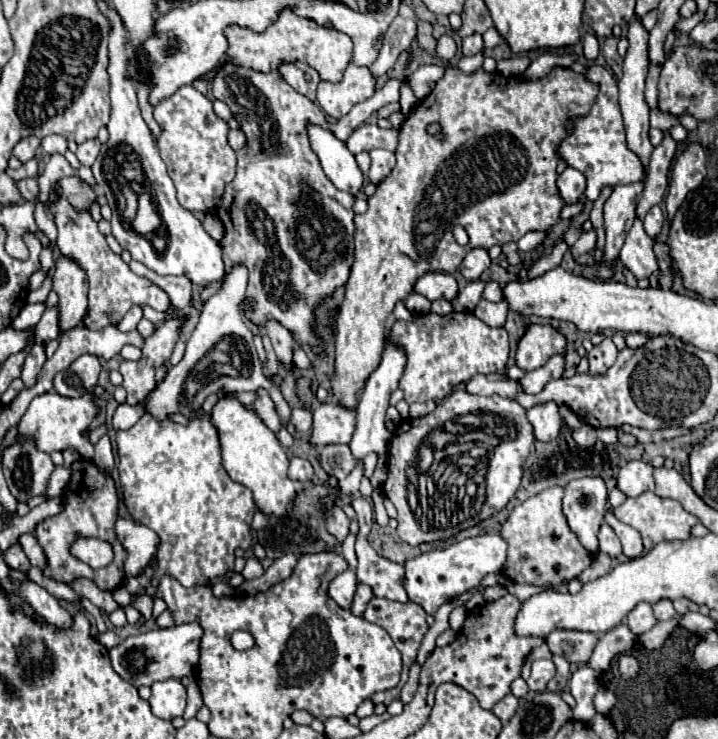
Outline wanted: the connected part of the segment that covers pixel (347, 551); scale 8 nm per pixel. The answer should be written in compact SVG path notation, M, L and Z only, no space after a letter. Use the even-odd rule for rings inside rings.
M349 534L346 537L346 539L342 542L342 547L341 547L341 554L347 561L349 568L353 570L356 570L358 564L355 552L355 541L356 541L356 535Z

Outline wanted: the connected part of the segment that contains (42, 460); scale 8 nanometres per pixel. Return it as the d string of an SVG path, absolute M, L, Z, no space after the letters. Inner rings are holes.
M18 438L2 452L2 468L10 494L18 502L28 502L46 492L50 474L56 466L52 464L50 454L34 448L32 440Z

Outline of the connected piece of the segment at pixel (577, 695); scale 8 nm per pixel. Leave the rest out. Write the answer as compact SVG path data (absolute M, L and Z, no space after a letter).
M586 664L578 668L578 672L572 674L570 678L570 694L576 700L574 706L574 718L582 720L582 722L590 722L596 714L594 706L592 706L592 698L598 690L598 672L590 670Z

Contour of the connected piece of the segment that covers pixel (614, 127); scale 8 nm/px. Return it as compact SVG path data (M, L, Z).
M590 66L584 72L584 78L588 82L598 84L600 92L596 96L596 102L592 104L592 110L586 116L572 116L572 128L570 134L560 142L558 154L560 158L574 170L580 170L586 176L586 190L584 200L596 202L604 186L618 186L618 184L632 184L644 178L644 168L634 152L626 146L626 134L622 124L622 112L618 104L618 84L610 70L604 66Z

